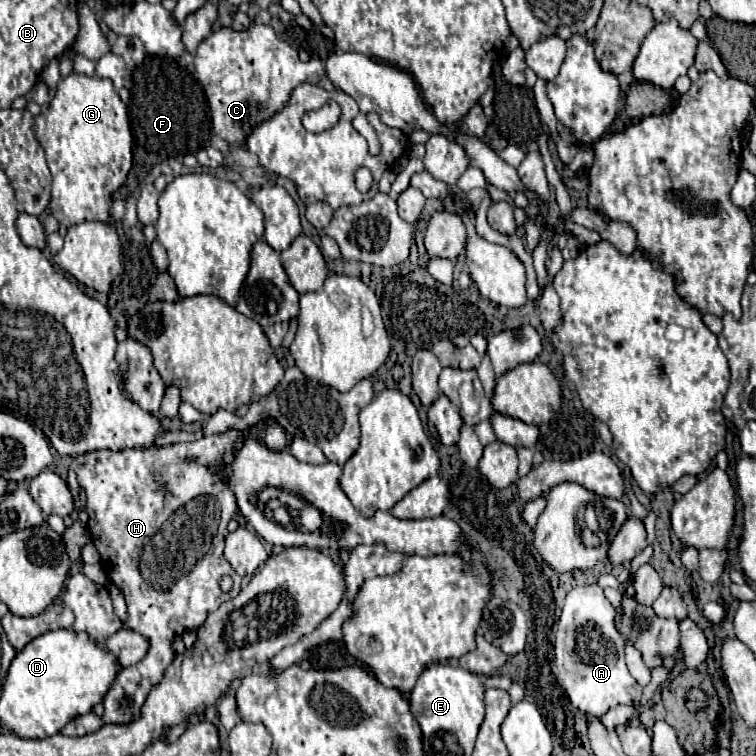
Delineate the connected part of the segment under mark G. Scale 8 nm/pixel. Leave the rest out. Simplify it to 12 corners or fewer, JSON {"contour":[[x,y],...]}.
{"contour":[[76,72],[34,116],[52,216],[114,226],[128,108]]}

